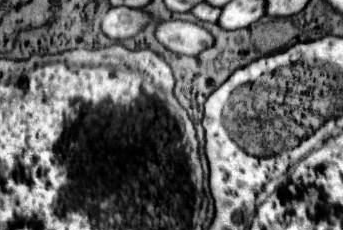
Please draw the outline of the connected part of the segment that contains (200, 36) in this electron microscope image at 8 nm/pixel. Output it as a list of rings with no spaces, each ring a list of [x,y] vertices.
[[[181,20],[159,22],[155,38],[171,52],[191,54],[191,56],[199,54],[203,48],[209,48],[213,44],[213,36],[205,28]]]

